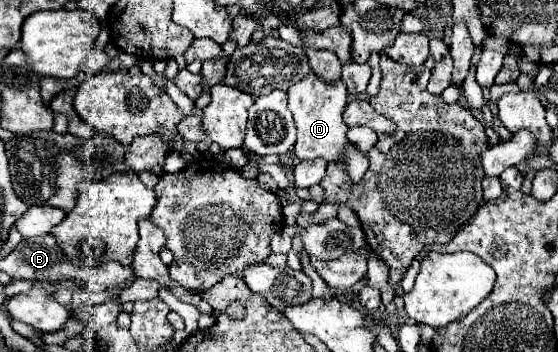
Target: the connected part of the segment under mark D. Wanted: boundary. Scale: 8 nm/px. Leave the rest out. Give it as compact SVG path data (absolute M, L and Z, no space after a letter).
M309 72L307 78L289 86L287 94L289 94L289 110L293 112L295 126L297 126L295 154L301 160L313 160L319 156L325 158L327 162L341 160L341 156L351 148L351 142L345 136L347 126L341 120L343 108L347 106L345 82L343 80L325 82L323 78L317 78L317 74Z

